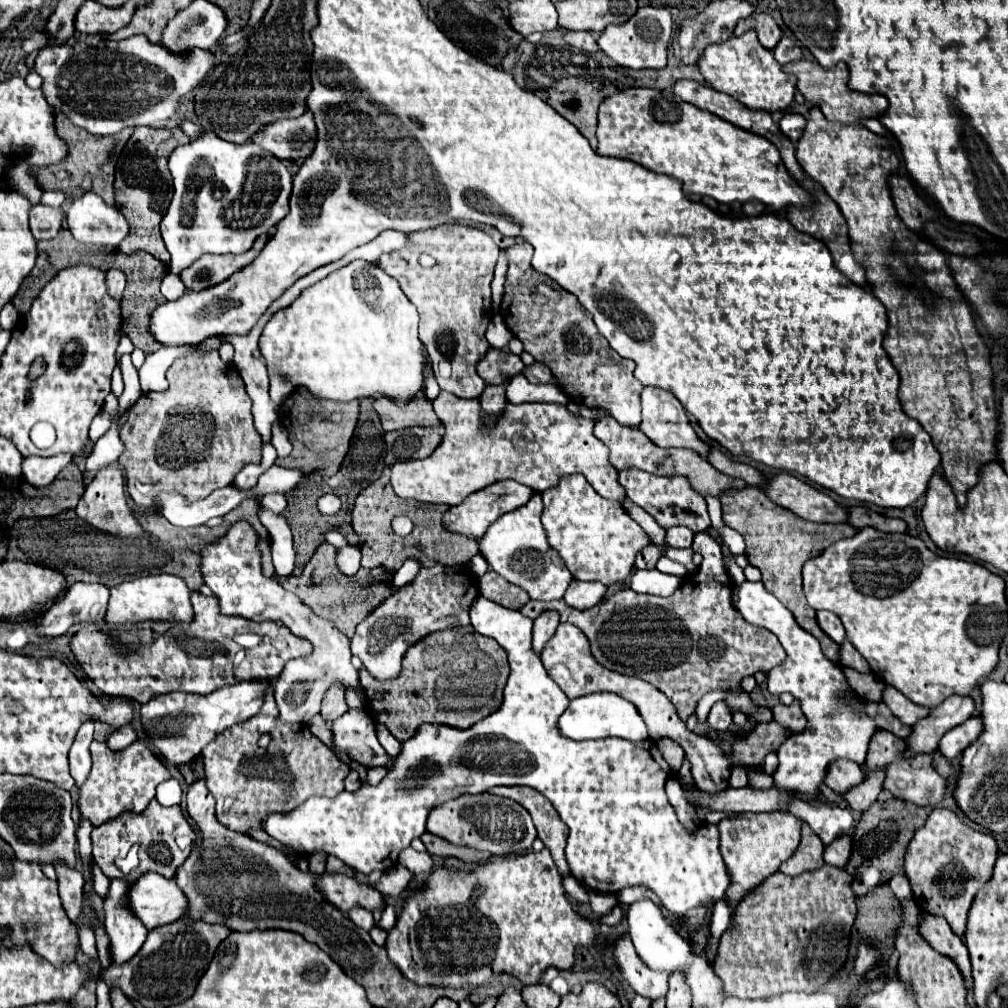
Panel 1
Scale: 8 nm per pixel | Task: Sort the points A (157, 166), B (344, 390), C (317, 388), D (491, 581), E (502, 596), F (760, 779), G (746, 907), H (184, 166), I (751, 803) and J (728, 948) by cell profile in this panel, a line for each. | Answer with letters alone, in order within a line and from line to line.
A
B C
D E
F
G J
H
I

